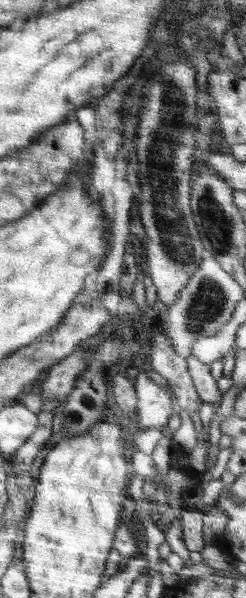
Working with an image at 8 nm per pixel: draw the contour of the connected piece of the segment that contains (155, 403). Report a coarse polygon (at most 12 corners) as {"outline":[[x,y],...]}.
{"outline":[[140,370],[136,420],[141,428],[167,425],[170,391]]}

